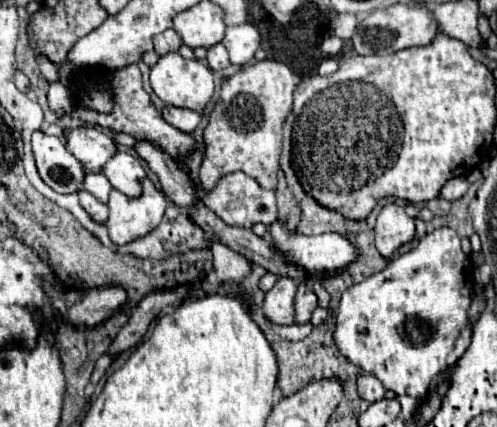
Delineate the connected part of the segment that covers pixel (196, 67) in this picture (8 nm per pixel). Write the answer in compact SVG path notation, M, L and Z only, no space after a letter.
M167 53L159 59L157 65L151 67L151 87L155 95L165 103L173 107L189 107L193 111L203 111L205 105L211 101L215 93L213 73L211 69L199 61L199 59L185 59L179 53Z

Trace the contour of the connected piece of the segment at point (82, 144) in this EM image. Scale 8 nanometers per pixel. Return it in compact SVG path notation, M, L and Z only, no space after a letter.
M91 125L71 129L67 137L67 149L85 165L87 171L93 173L99 173L105 161L109 161L109 157L113 157L117 151L113 139Z

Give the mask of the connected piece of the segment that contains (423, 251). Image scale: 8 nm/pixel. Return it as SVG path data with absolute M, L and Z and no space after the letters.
M441 227L427 233L419 247L393 259L389 267L377 275L371 275L359 285L349 287L339 305L335 341L341 353L359 365L365 373L375 375L385 389L395 395L427 395L429 383L435 375L447 369L447 355L455 347L459 333L467 327L467 309L473 293L471 261L461 251L459 237L453 229Z

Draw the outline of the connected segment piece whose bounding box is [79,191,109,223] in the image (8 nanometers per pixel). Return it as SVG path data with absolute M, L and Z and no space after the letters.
M79 191L79 201L81 201L83 209L85 209L95 221L101 221L101 223L107 221L107 215L109 215L107 203L99 201L99 199L97 199L95 195L91 195L89 191Z

